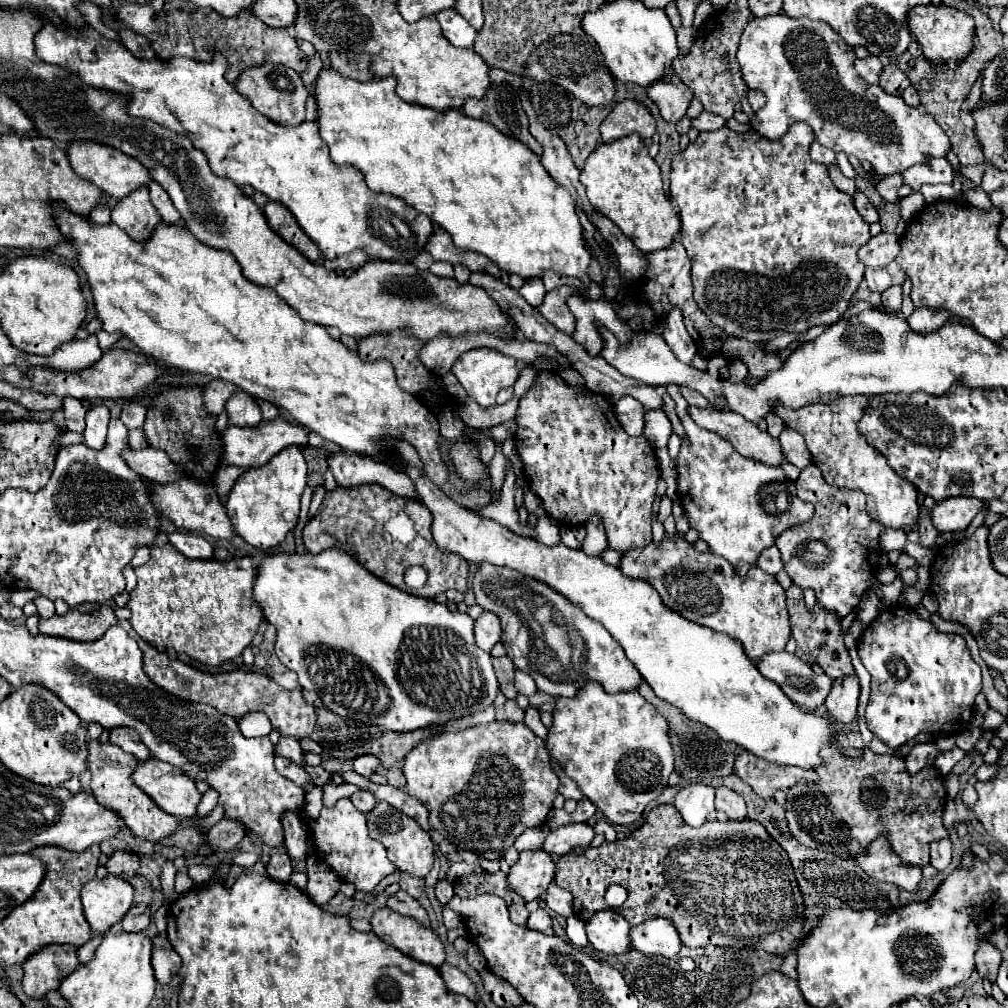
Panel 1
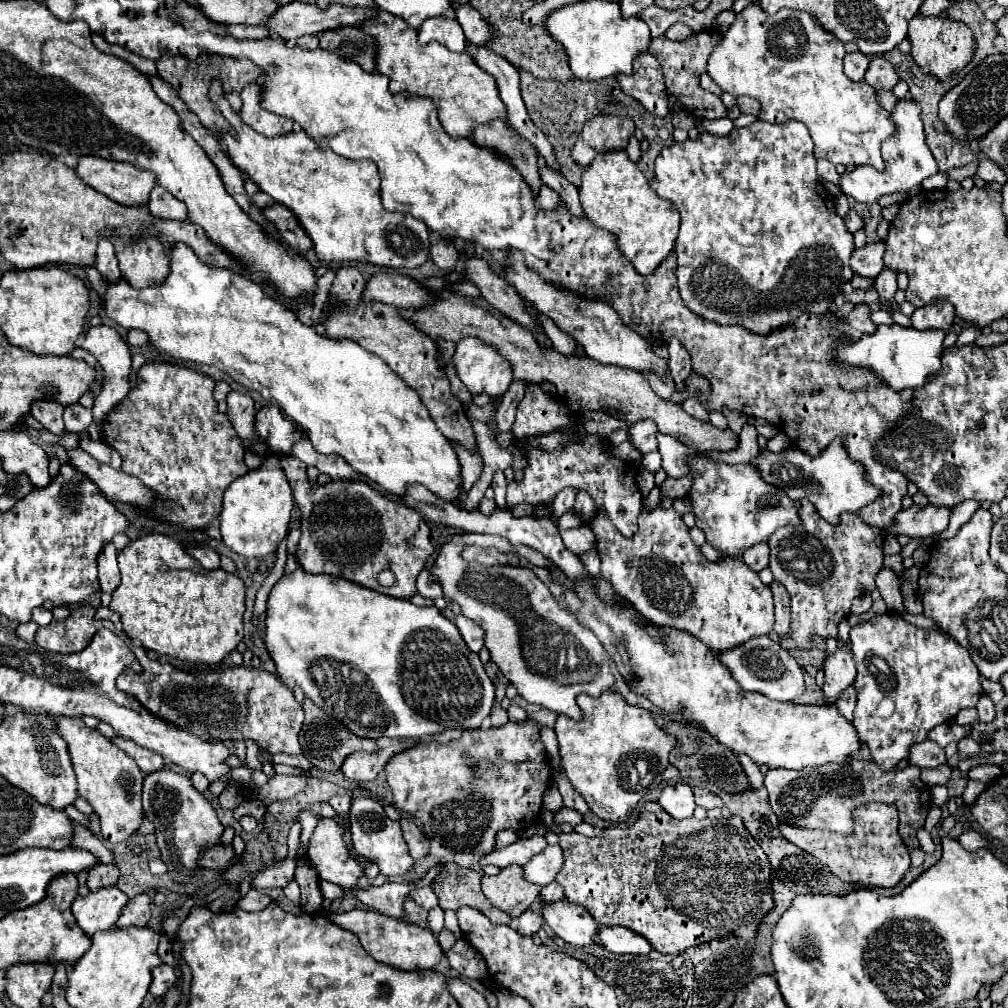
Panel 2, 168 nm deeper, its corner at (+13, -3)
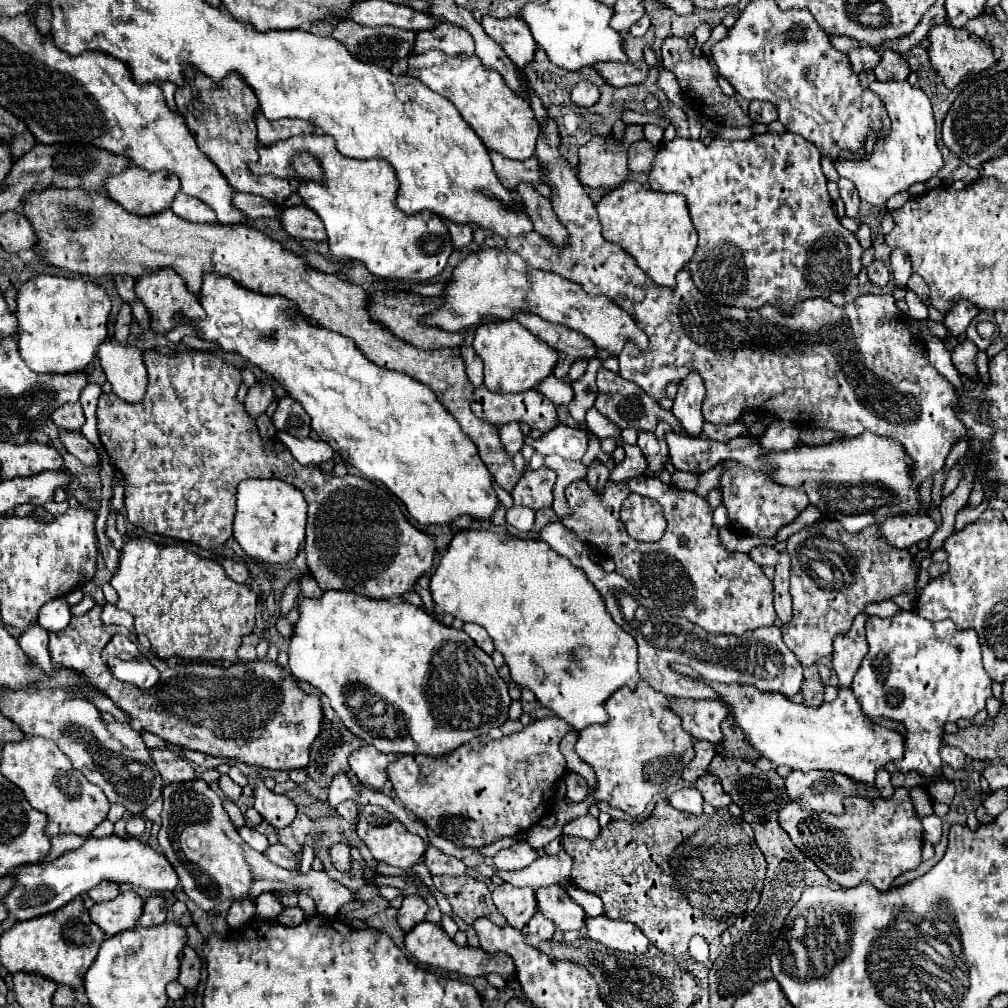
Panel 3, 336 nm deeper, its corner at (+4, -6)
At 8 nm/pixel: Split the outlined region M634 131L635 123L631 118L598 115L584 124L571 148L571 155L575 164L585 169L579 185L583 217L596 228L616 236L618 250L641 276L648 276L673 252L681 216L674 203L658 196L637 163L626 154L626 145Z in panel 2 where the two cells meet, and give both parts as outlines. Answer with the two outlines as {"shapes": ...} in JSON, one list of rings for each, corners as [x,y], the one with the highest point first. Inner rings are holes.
{"shapes":[[[[598,115],[588,120],[571,148],[575,164],[586,168],[605,152],[625,150],[635,131],[633,119],[623,115]]],[[[625,150],[602,153],[585,168],[579,185],[579,202],[583,217],[596,228],[616,236],[618,250],[641,276],[652,275],[673,252],[681,224],[678,209],[671,201],[658,196]]]]}

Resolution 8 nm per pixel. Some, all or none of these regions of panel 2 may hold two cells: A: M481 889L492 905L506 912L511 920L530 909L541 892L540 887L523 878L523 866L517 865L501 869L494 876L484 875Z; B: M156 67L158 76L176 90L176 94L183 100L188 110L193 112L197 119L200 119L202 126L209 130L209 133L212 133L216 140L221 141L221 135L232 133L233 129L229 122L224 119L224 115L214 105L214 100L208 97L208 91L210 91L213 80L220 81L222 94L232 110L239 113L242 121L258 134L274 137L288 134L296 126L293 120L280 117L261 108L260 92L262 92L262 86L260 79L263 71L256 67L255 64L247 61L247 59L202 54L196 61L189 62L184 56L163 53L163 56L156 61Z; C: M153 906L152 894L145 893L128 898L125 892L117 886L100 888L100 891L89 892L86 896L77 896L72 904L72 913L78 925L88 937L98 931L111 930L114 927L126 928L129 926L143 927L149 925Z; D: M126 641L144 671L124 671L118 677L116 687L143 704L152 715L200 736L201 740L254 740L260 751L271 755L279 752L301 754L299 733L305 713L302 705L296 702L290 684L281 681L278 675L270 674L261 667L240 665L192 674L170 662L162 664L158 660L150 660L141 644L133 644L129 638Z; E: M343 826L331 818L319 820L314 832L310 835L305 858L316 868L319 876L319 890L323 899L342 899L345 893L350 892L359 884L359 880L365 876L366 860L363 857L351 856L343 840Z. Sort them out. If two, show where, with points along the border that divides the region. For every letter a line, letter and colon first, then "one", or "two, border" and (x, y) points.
A: one
B: two, border (259, 81), (250, 82), (241, 90), (241, 107), (239, 112)
C: two, border (129, 899), (117, 917), (116, 926)
D: one
E: two, border (319, 879), (326, 879), (337, 883), (347, 891)

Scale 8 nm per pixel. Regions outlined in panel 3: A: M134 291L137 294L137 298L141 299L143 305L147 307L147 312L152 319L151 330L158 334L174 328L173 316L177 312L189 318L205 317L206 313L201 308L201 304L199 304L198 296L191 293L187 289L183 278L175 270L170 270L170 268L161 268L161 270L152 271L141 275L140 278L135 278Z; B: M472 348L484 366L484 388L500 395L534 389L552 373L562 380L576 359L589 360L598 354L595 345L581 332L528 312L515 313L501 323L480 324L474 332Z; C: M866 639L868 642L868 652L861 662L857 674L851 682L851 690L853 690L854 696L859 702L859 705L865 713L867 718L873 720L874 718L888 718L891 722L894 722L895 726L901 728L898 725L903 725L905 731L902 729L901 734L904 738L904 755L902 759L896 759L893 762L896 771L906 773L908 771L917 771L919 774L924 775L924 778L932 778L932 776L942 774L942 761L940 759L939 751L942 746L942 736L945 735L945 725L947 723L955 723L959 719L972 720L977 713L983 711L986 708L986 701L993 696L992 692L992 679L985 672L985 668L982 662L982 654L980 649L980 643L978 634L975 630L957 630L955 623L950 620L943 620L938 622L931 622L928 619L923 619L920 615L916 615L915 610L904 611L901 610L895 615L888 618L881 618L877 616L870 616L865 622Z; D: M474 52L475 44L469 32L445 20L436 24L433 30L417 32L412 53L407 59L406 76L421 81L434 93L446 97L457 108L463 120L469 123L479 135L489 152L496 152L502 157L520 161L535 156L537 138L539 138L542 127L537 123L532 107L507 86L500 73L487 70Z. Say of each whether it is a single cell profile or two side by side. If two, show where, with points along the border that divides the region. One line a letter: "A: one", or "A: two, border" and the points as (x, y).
A: one
B: two, border (510, 318), (515, 319), (556, 352), (557, 361), (552, 372)
C: one
D: two, border (412, 52), (424, 52), (428, 49), (437, 48), (447, 56), (459, 53), (473, 54)

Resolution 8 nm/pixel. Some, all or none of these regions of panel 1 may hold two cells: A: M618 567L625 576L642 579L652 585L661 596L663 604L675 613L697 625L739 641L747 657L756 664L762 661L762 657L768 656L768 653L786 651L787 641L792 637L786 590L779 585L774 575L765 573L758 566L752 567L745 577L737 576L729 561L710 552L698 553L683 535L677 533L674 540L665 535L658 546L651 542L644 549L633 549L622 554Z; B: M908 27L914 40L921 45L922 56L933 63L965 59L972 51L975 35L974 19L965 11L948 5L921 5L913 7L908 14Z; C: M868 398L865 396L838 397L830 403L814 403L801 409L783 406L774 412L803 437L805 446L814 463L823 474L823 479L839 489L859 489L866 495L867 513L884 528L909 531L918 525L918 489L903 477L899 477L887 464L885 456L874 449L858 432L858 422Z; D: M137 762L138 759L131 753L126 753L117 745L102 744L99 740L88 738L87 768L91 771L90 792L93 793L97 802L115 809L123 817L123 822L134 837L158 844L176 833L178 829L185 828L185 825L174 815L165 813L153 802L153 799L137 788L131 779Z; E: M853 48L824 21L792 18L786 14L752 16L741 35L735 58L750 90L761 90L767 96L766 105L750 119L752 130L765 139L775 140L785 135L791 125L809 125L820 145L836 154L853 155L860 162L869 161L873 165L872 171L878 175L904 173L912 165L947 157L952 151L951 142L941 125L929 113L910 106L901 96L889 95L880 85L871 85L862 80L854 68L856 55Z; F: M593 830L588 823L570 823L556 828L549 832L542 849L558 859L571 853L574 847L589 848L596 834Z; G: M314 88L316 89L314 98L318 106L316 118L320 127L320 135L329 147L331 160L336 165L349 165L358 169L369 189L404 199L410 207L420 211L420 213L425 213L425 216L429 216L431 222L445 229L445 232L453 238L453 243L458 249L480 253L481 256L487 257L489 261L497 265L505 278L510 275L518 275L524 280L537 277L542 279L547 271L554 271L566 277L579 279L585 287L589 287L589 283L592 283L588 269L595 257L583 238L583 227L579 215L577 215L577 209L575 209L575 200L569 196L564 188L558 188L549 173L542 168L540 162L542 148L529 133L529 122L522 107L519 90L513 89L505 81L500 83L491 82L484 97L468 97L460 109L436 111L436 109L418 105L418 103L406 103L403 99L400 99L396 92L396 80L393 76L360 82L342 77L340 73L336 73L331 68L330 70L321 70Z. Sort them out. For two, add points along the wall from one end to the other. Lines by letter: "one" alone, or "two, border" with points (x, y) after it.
A: one
B: one
C: one
D: one
E: one
F: one
G: two, border (459, 109), (467, 115), (489, 122), (504, 134), (520, 140), (539, 156)

